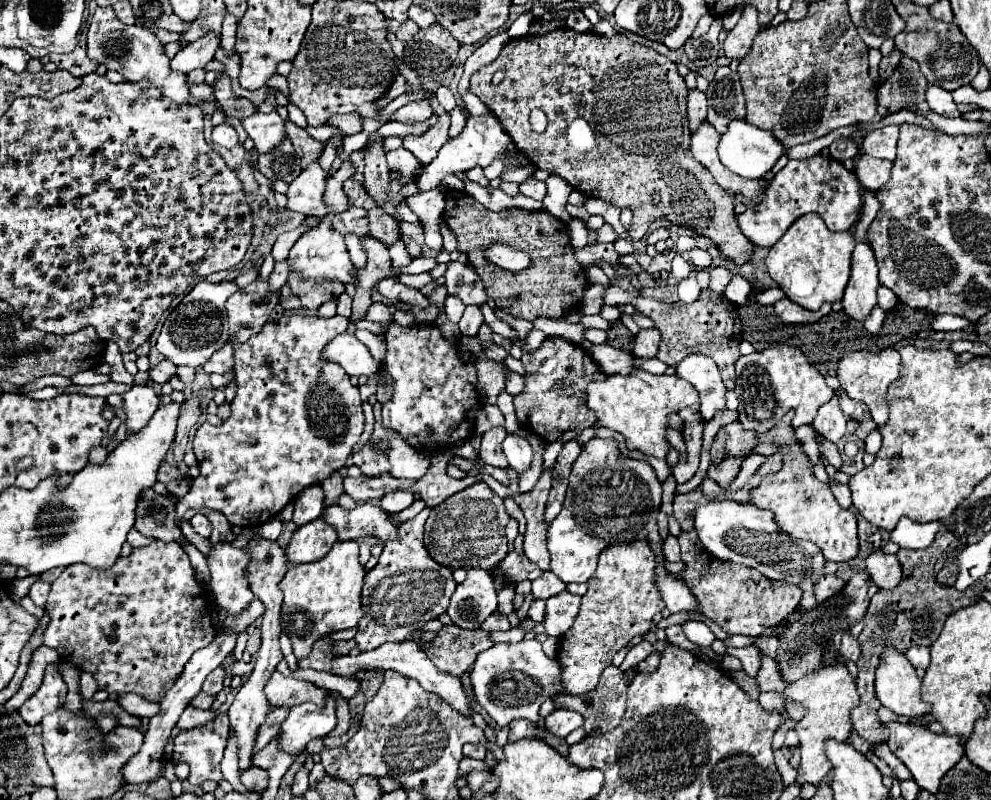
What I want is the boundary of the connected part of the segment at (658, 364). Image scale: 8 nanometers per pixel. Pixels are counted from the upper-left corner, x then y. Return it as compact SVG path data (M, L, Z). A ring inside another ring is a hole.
M634 356L634 363L637 367L654 375L664 374L668 366L656 357L651 359L642 359Z

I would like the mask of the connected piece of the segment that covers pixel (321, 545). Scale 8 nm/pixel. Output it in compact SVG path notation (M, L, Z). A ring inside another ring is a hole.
M316 518L294 532L292 542L286 548L286 556L290 562L298 562L298 564L316 562L324 554L328 554L328 550L336 542L338 542L336 528L328 526L324 518Z

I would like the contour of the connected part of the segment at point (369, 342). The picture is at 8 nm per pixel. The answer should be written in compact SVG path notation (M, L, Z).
M365 329L355 330L354 335L369 349L374 360L377 363L381 363L387 352L385 337L383 335L375 335Z

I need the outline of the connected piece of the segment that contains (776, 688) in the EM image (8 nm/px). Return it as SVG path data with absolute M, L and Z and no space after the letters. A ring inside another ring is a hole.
M762 654L762 668L760 668L756 680L758 680L762 692L776 692L780 696L784 696L784 690L788 686L788 682L780 674L776 662L766 654Z

